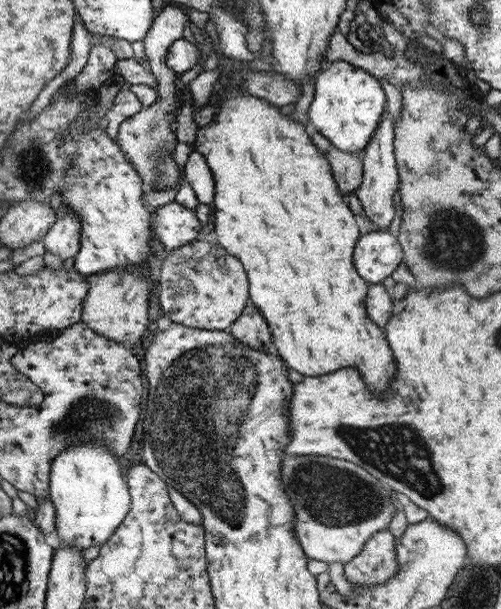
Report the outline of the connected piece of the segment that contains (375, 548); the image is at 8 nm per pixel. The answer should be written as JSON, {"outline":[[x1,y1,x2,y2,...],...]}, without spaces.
{"outline":[[383,529,375,533,364,549,344,564,344,577,358,586,384,584,398,571,395,537]]}

